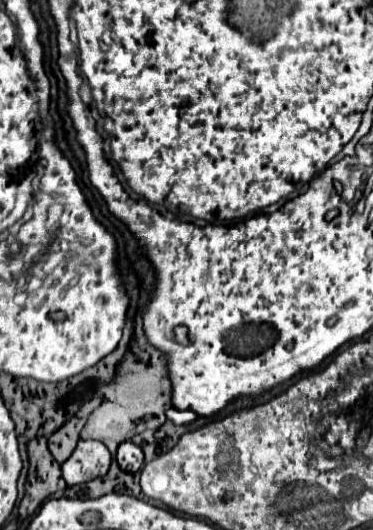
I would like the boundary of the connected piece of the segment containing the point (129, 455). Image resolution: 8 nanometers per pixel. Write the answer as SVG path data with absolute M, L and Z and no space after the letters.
M125 441L117 449L117 463L125 473L137 473L143 467L143 451L133 441Z

